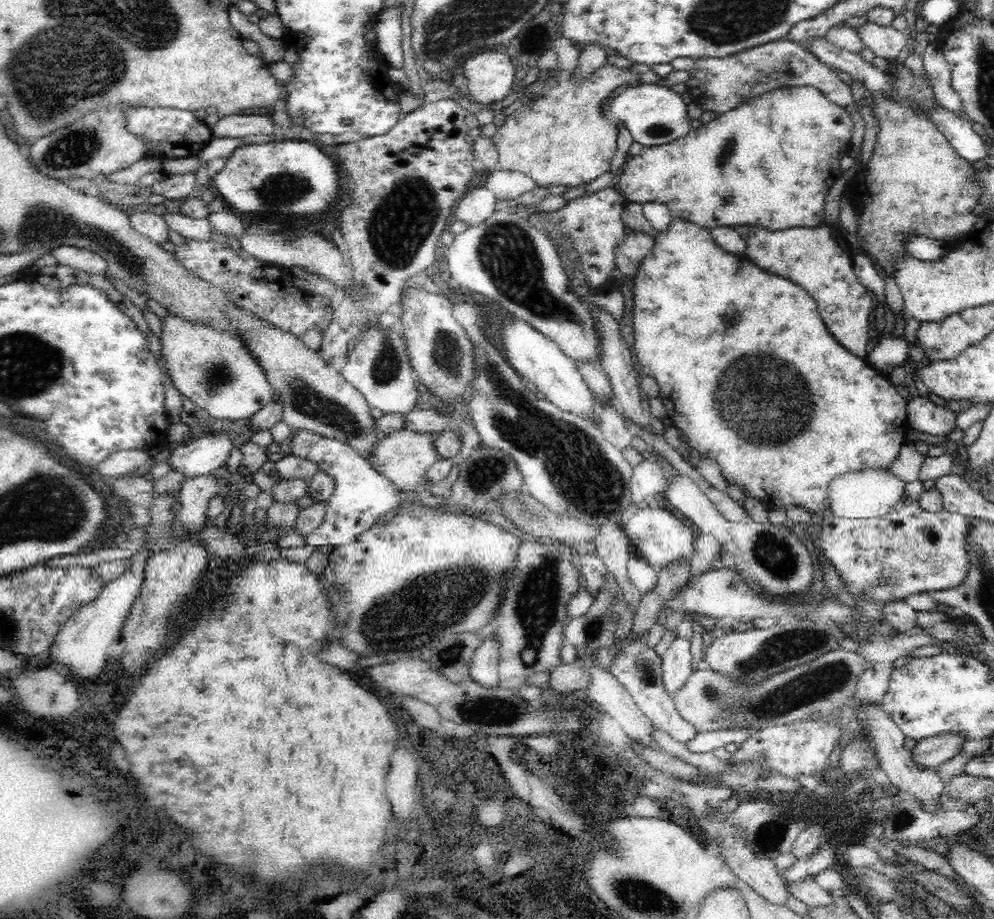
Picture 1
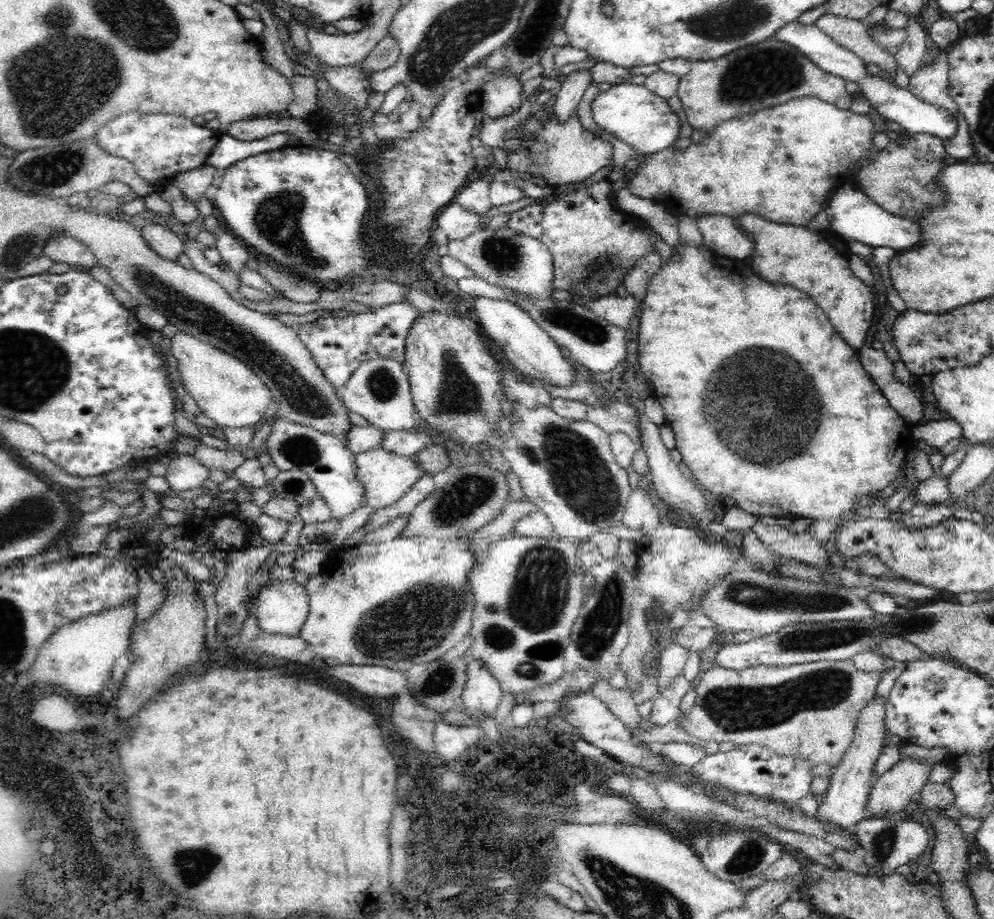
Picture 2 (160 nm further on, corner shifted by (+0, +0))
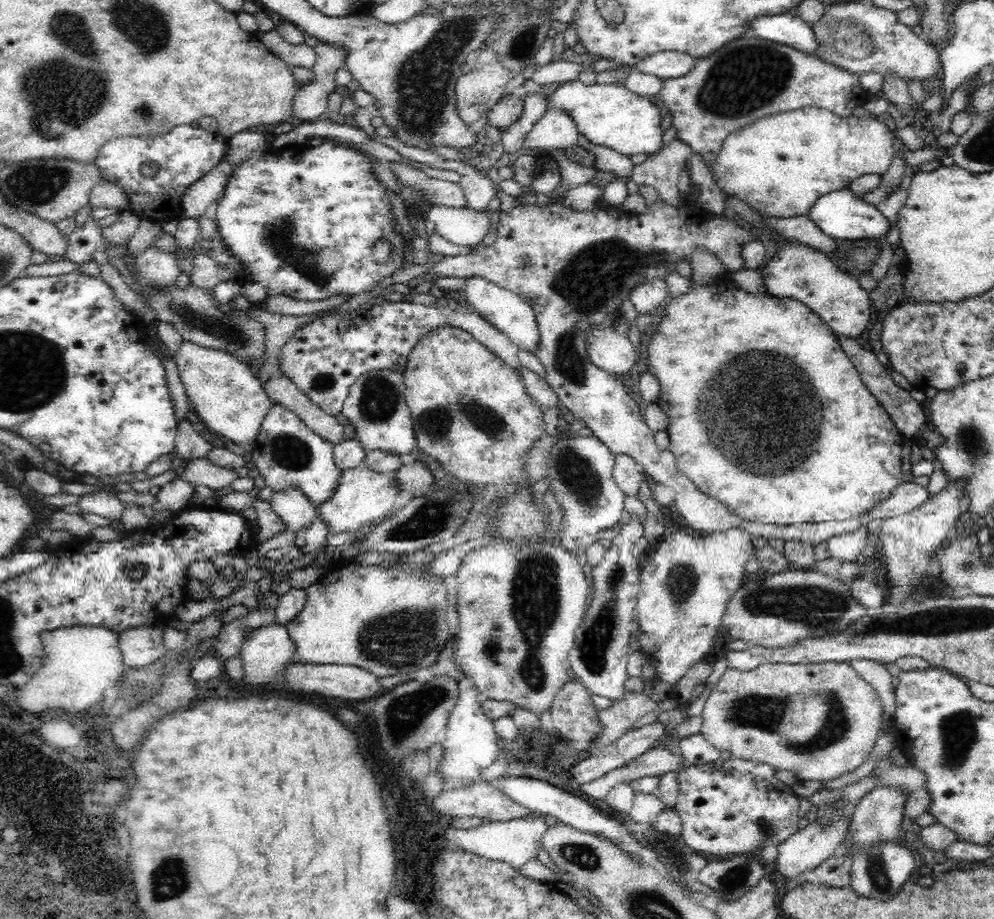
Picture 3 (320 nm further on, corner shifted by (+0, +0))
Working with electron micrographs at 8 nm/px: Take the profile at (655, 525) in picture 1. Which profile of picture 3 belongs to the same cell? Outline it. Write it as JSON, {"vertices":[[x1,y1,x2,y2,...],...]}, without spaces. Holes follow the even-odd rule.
{"vertices":[[731,528,730,530,725,531,712,531,711,533,702,535,698,538,694,538,694,536,686,534,686,532,676,532,670,540,649,547,648,552,640,559,641,577,635,606,635,615,638,617,639,622,638,630,647,634,648,638,654,642,648,657,657,660,657,663,654,664,657,682,668,684,671,687,671,691,678,686,678,682,680,682,680,679,689,671,691,666,694,666,695,663,698,663,701,660,707,660,708,656,714,657,714,643,718,638,719,629,723,627,721,620,723,619,727,604,736,594,736,591,742,586,742,583,750,577,746,571,746,563,751,559,756,558,756,549,751,542,751,538,752,536,748,535,744,529,738,528]]}

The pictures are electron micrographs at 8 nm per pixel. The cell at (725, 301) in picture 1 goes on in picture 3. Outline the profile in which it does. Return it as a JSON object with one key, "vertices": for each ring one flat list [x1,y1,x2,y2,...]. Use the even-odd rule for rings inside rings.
{"vertices":[[726,273,718,276,707,286,700,286,694,282,693,292,679,299,672,300,667,297,667,307,665,311,661,310,664,313,662,324,658,324,658,330,645,349,649,366,647,372,652,373,660,382,657,405,669,419,669,452,672,452,677,460,678,471,683,472,707,497,720,501,730,513,752,523,779,528,804,522,814,524,849,518,857,520,878,503,884,502,892,490,904,482,901,472,901,450,906,440,891,422,884,408,864,387,852,361,848,360,846,353,840,349,835,332,816,313,792,299,740,291,726,278]]}

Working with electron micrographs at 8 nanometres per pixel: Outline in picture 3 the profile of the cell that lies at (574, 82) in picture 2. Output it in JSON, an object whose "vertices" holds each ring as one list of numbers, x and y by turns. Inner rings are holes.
{"vertices":[[564,109,546,111,525,138,525,148,551,157,553,150,568,154,569,150,583,141,579,138,576,123]]}

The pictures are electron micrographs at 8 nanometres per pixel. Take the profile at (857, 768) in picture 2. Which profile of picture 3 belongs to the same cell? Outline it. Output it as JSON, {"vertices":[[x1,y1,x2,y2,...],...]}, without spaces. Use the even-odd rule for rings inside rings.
{"vertices":[[844,813,841,819,838,819,835,823,830,823,825,829,822,829,818,823,814,822,807,825,806,828,796,831,777,848,777,856,774,859,776,874,787,880,787,882,791,880,796,882,806,872,814,871,828,857,832,857,834,850,844,843,849,820,850,817]]}

